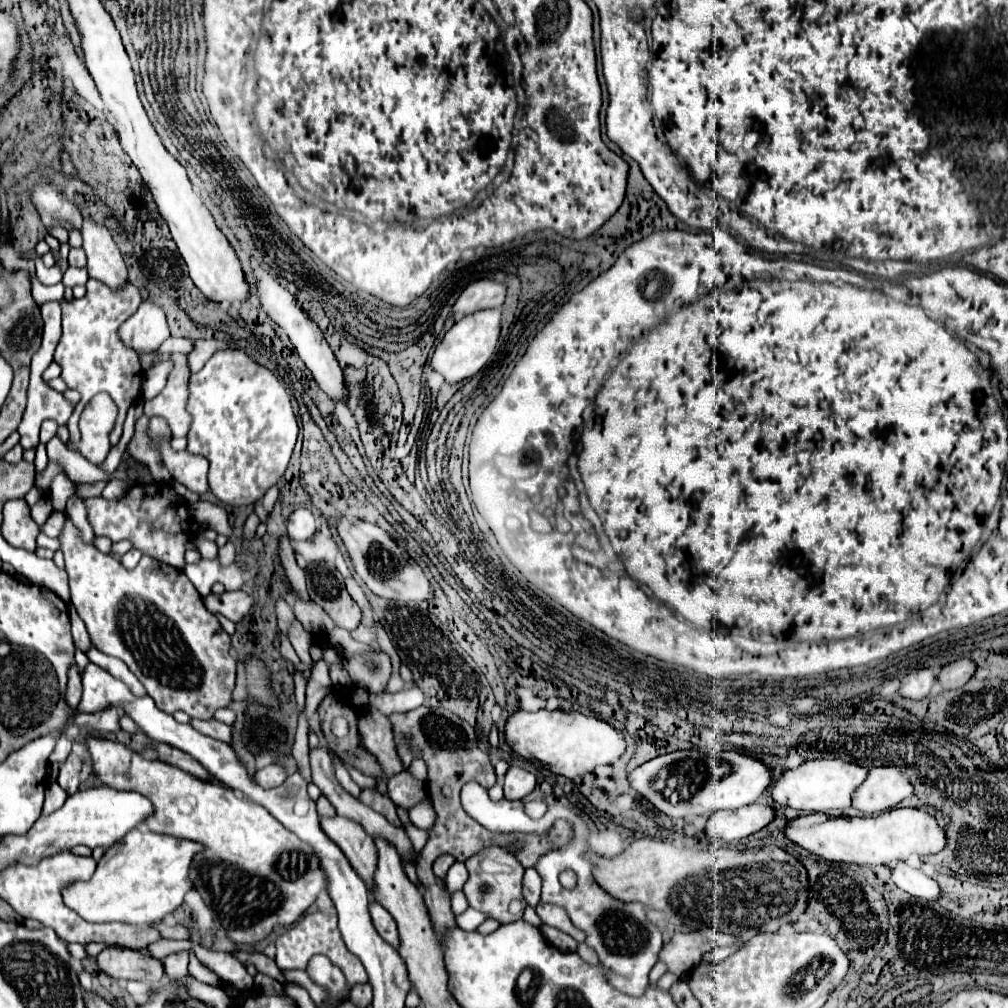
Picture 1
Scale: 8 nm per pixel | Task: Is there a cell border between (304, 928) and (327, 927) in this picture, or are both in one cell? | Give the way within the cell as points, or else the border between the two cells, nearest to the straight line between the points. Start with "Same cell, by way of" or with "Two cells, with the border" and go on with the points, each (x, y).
Same cell, by way of (316, 930)

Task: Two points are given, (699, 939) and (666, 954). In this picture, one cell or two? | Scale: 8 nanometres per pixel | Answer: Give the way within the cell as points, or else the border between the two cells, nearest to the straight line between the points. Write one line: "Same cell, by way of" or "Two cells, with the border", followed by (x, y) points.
Same cell, by way of (683, 944)

